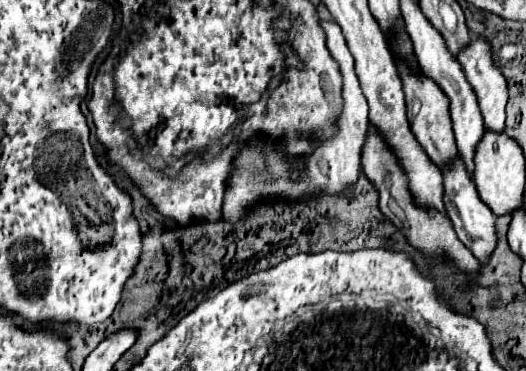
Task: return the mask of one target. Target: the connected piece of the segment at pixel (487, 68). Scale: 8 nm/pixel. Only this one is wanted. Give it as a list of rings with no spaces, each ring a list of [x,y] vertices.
[[[471,34],[471,42],[467,44],[467,50],[463,50],[463,54],[459,54],[457,58],[463,66],[463,72],[469,80],[469,84],[473,86],[477,100],[479,100],[479,108],[485,120],[485,128],[493,130],[493,132],[501,132],[505,128],[505,104],[507,104],[507,80],[501,72],[501,68],[495,64],[493,60],[493,48],[491,44],[483,38],[483,36],[475,36]]]

